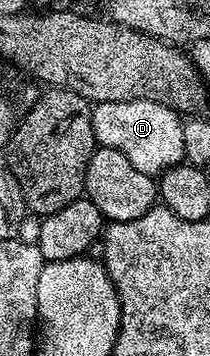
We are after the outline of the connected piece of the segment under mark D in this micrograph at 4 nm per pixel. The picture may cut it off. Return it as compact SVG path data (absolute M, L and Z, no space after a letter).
M130 99L96 103L91 109L95 142L100 147L117 149L141 173L158 177L170 167L184 162L185 141L181 141L184 120L180 112L152 99Z

